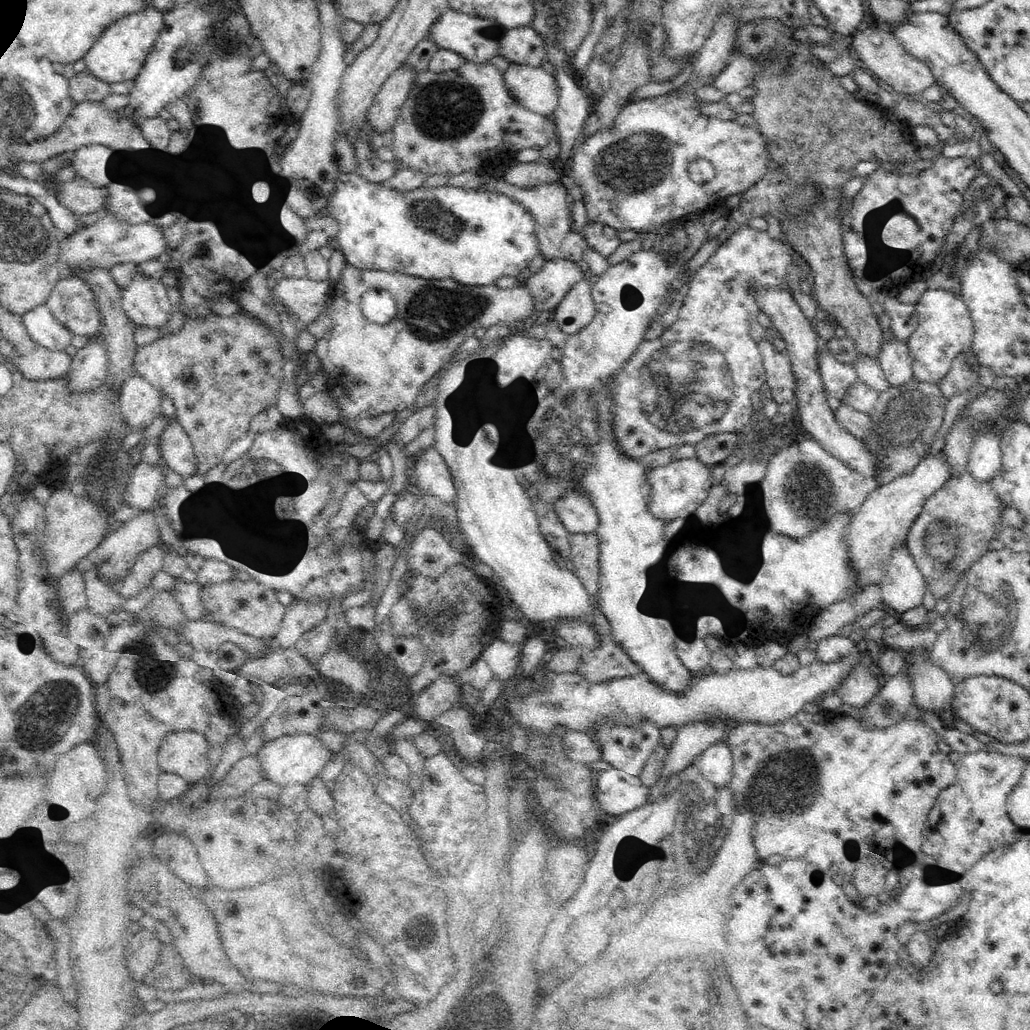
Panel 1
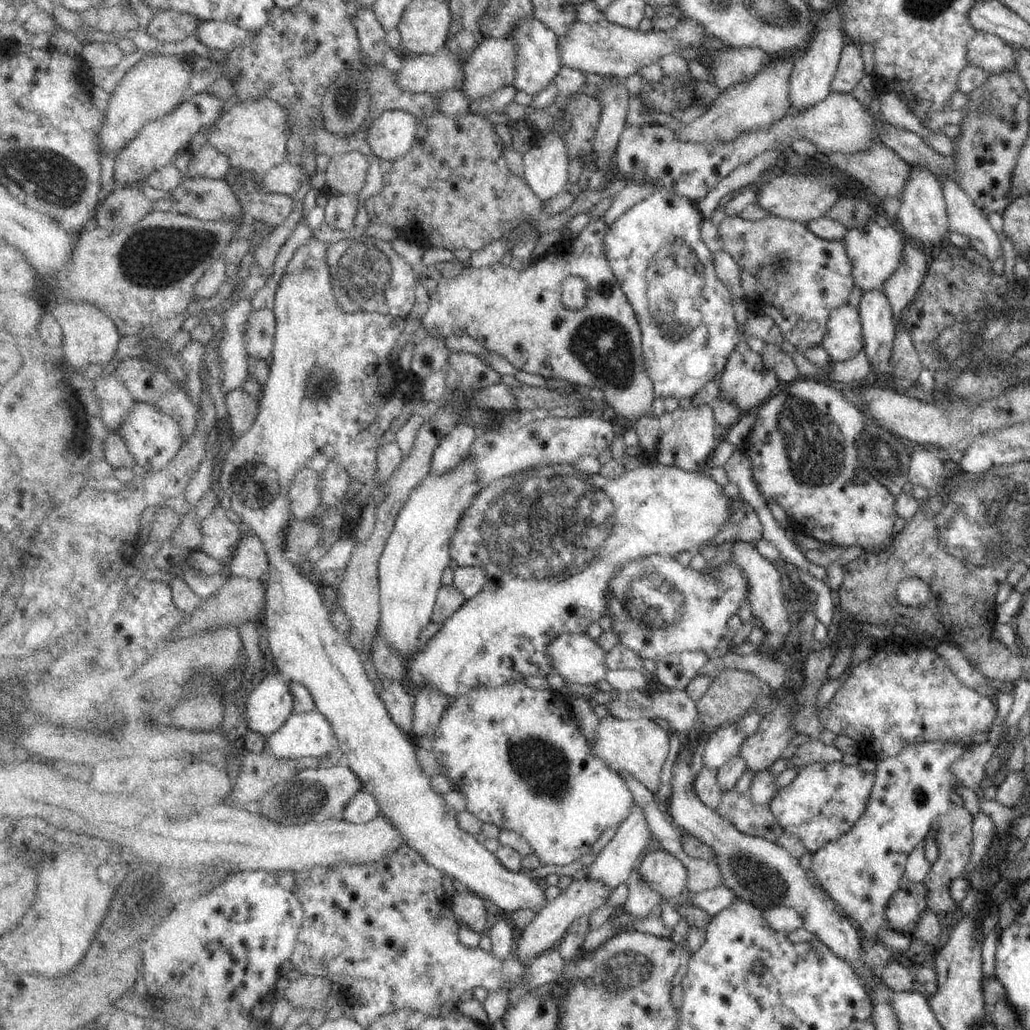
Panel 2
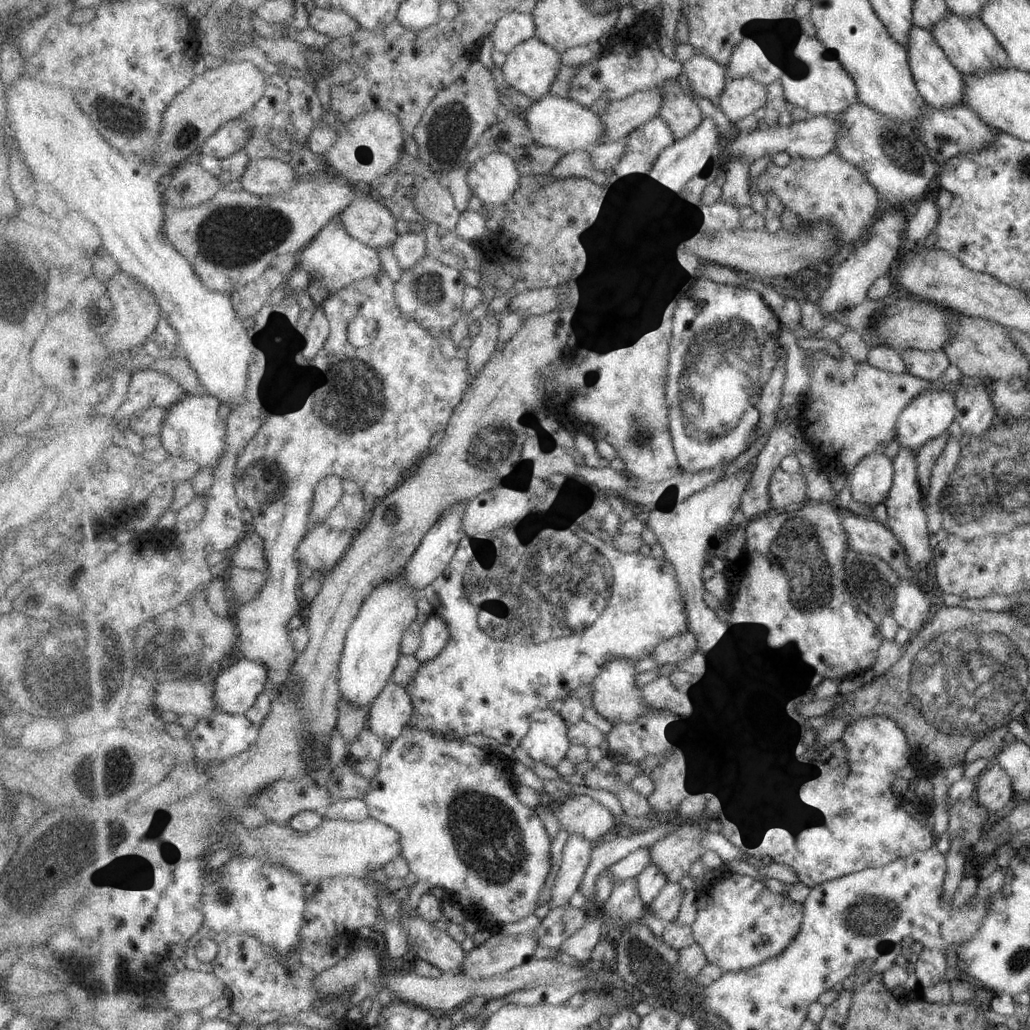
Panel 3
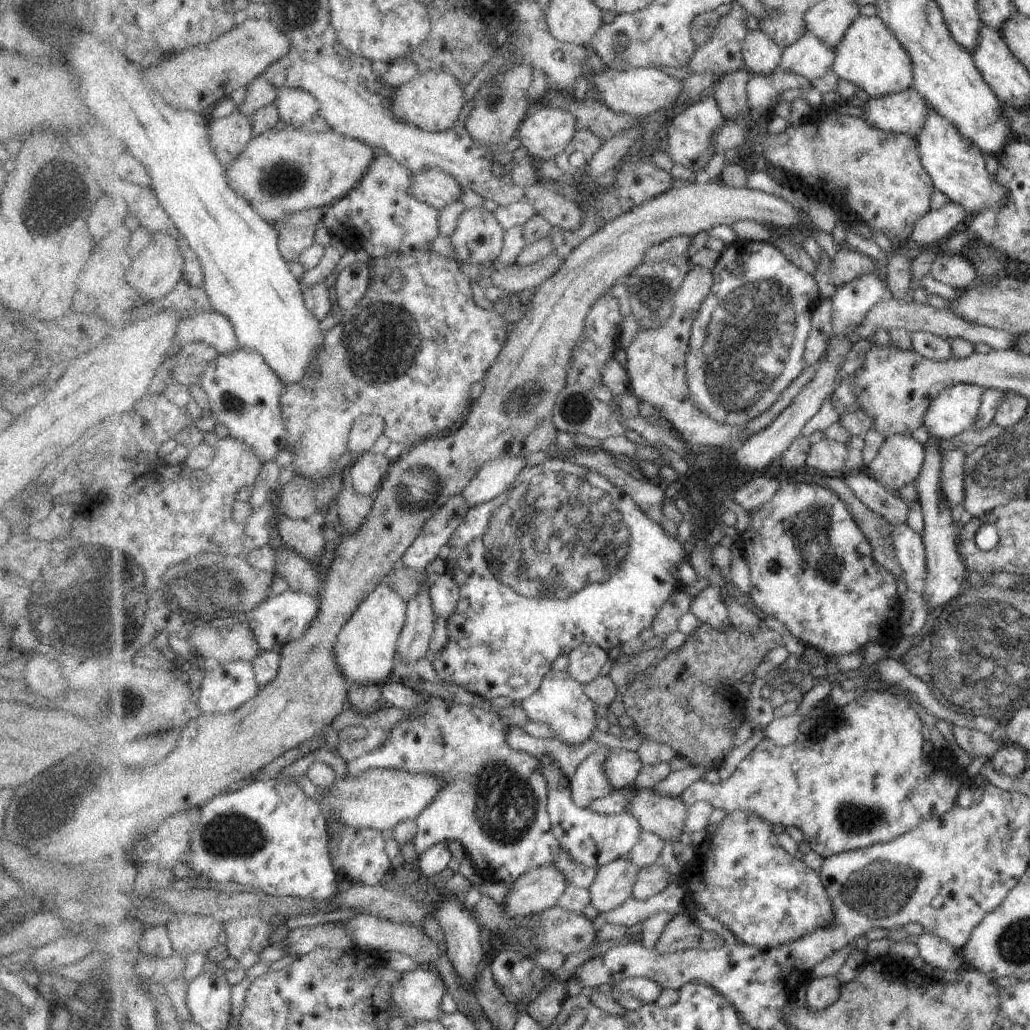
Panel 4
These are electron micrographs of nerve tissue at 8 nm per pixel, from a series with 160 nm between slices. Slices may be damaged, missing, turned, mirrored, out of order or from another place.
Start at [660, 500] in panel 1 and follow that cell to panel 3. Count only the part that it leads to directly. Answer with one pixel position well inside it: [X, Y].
[549, 739]

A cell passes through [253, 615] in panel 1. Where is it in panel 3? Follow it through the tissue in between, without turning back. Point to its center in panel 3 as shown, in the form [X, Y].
[319, 332]

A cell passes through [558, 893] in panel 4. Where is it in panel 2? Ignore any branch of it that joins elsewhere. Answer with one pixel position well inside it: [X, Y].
[586, 896]

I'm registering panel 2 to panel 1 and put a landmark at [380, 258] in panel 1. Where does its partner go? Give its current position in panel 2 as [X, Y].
[622, 271]

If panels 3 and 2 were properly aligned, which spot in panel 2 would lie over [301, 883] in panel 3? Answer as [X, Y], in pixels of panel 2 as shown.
[379, 870]

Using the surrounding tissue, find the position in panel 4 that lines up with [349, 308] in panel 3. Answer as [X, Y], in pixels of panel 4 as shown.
[388, 256]

